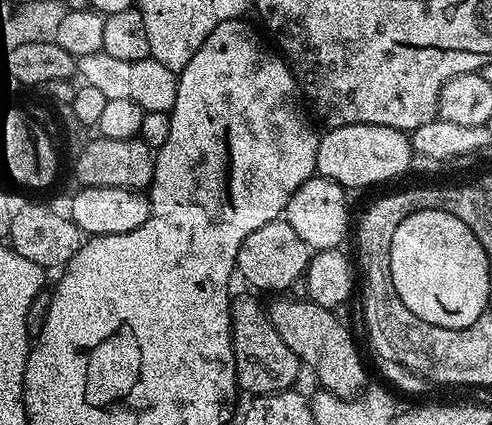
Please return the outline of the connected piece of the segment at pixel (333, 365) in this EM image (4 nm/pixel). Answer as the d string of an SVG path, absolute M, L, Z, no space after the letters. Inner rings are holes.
M280 297L273 307L267 308L270 321L274 329L278 329L278 337L286 341L290 353L300 359L305 368L308 367L316 374L319 386L331 395L340 399L351 399L359 396L369 382L364 372L364 363L360 360L360 351L348 332L348 327L339 319L337 312L330 307L323 307L313 303L311 299L294 300ZM365 382L365 383L364 383Z

